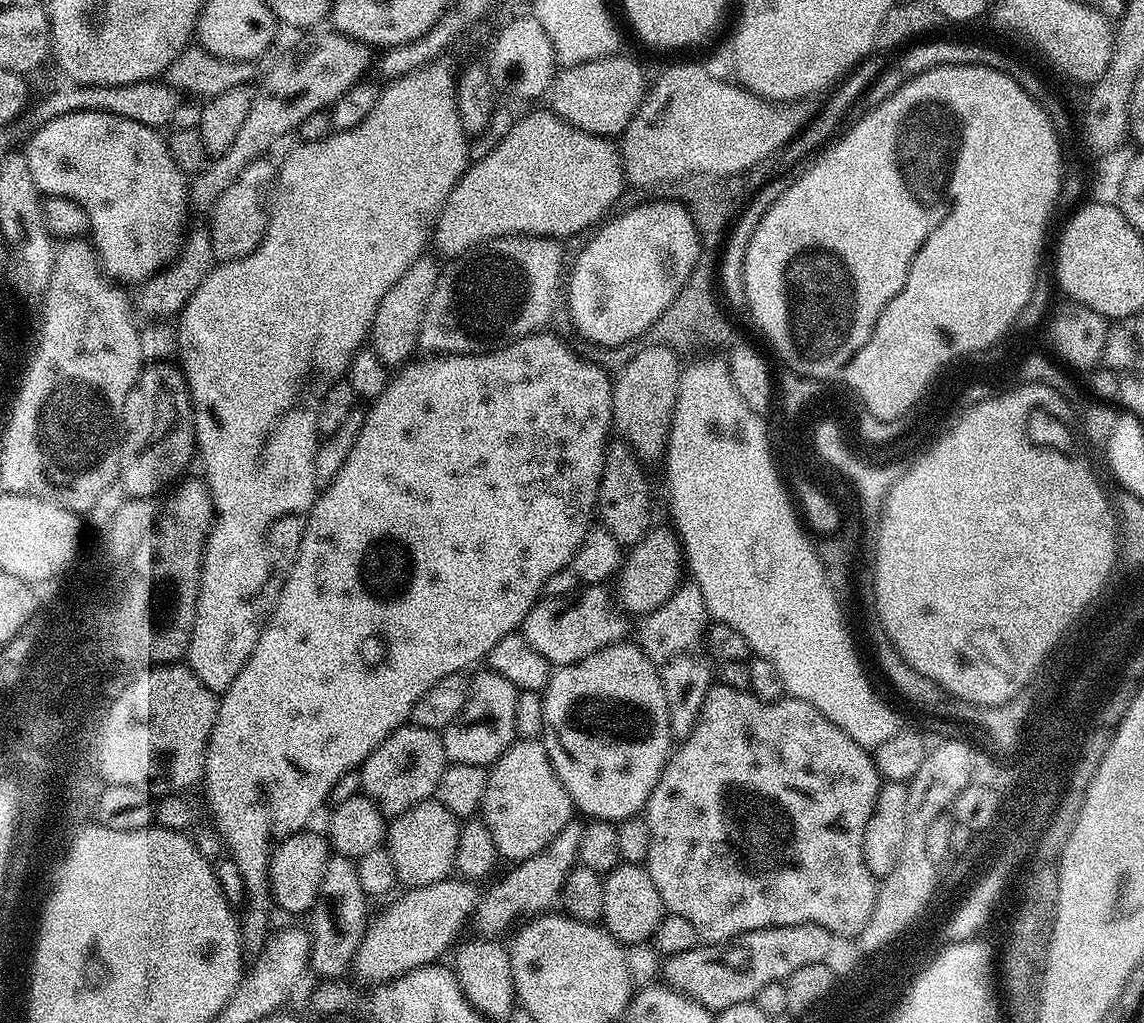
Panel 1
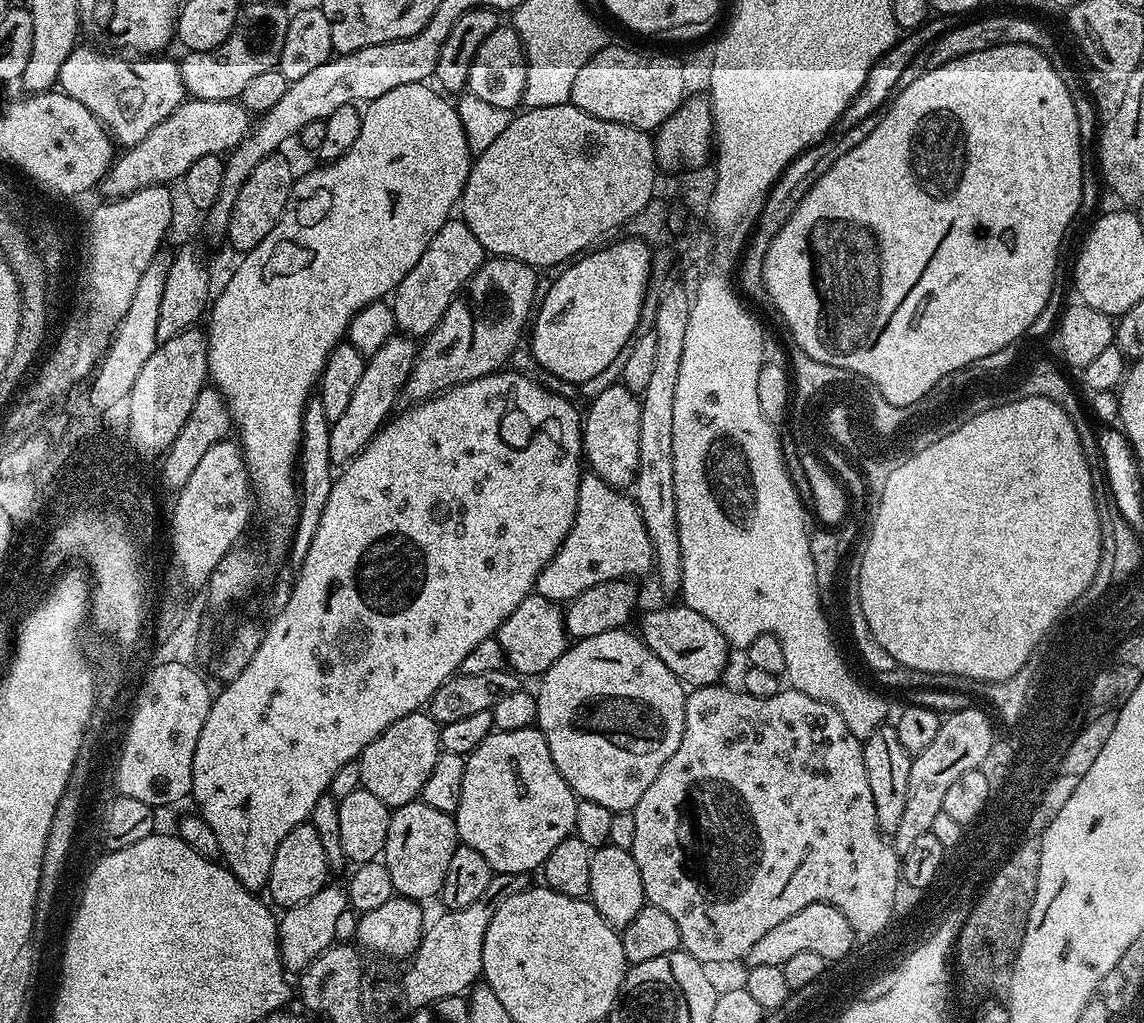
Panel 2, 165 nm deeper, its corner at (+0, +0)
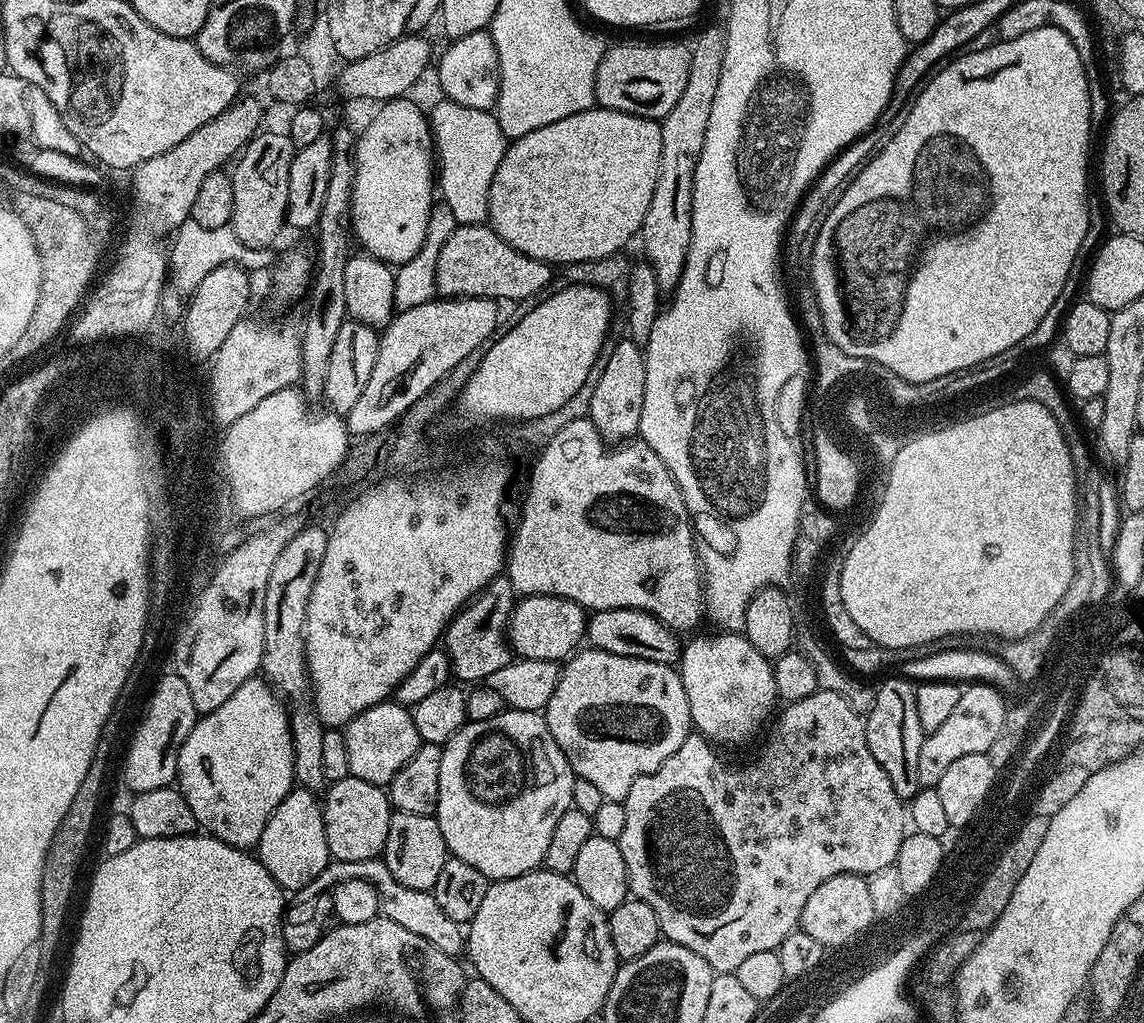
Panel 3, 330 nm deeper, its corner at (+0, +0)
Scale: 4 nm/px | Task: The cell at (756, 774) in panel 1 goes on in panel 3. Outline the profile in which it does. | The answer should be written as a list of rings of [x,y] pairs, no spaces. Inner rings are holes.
[[[817,690],[798,702],[788,704],[780,717],[775,717],[776,725],[767,729],[768,737],[760,748],[760,753],[749,764],[739,768],[736,764],[727,764],[719,756],[717,749],[705,736],[690,734],[662,762],[662,766],[649,776],[638,778],[634,786],[630,786],[630,794],[622,802],[626,810],[626,827],[622,830],[622,838],[618,842],[622,850],[622,859],[626,862],[628,890],[635,899],[646,902],[646,906],[654,906],[654,914],[658,914],[658,922],[664,940],[673,940],[678,946],[686,946],[686,950],[694,950],[711,966],[713,973],[735,973],[738,966],[753,954],[762,954],[762,950],[777,951],[782,941],[797,931],[802,906],[806,906],[806,898],[826,882],[826,878],[834,878],[838,874],[862,875],[864,871],[880,865],[889,864],[895,856],[897,847],[902,846],[906,835],[906,804],[898,798],[890,778],[886,778],[886,770],[878,766],[874,754],[870,754],[870,746],[866,746],[865,717],[857,712],[854,705],[842,694]]]

